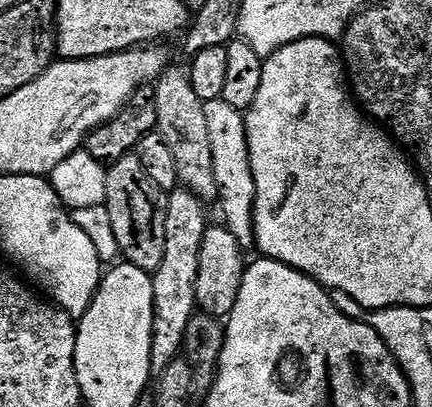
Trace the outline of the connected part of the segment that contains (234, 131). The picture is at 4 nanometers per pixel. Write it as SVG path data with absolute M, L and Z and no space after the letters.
M215 99L204 104L206 125L210 132L210 149L214 152L214 177L218 181L218 208L224 214L223 226L234 233L238 245L248 253L256 247L256 230L252 210L256 208L254 169L250 169L250 145L246 141L245 112L226 105L224 99Z

